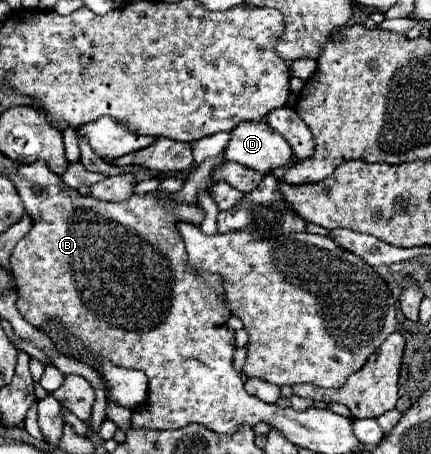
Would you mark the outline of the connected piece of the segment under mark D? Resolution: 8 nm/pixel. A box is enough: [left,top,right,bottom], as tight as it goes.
[225,122,295,174]

